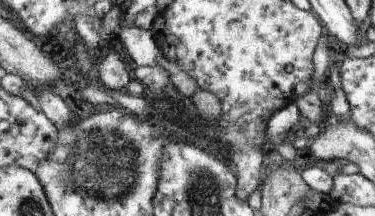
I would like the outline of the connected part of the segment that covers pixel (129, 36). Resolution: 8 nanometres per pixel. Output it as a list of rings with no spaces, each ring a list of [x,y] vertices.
[[[134,25],[122,27],[116,32],[116,37],[116,41],[124,46],[136,65],[157,65],[156,58],[162,52],[151,29],[145,30]]]

